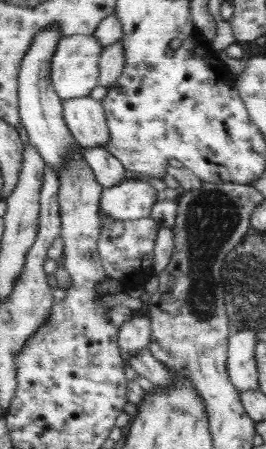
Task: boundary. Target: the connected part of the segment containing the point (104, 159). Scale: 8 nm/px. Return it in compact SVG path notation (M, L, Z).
M107 148L85 149L85 156L92 170L96 172L98 182L105 188L120 186L128 180L126 165Z

